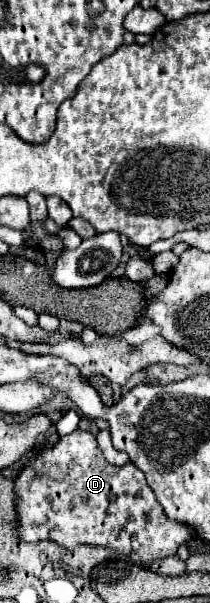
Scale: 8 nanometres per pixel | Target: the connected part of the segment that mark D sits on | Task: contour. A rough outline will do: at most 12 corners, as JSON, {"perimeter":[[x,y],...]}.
{"perimeter":[[80,428],[16,478],[18,534],[148,566],[194,536]]}

